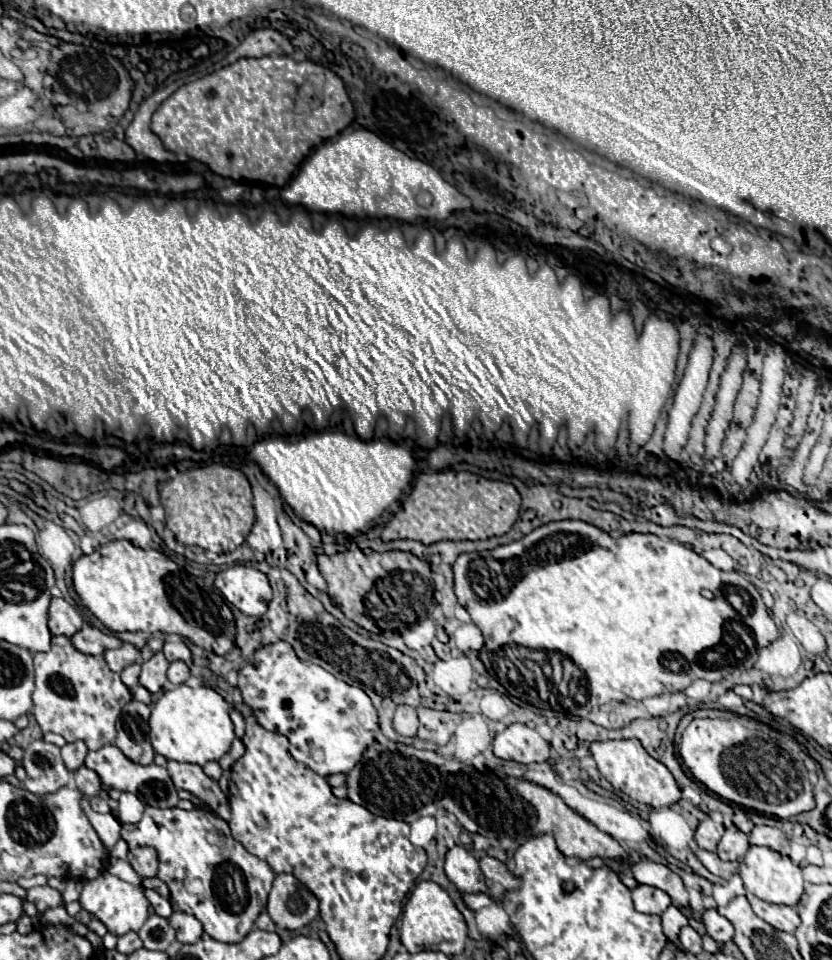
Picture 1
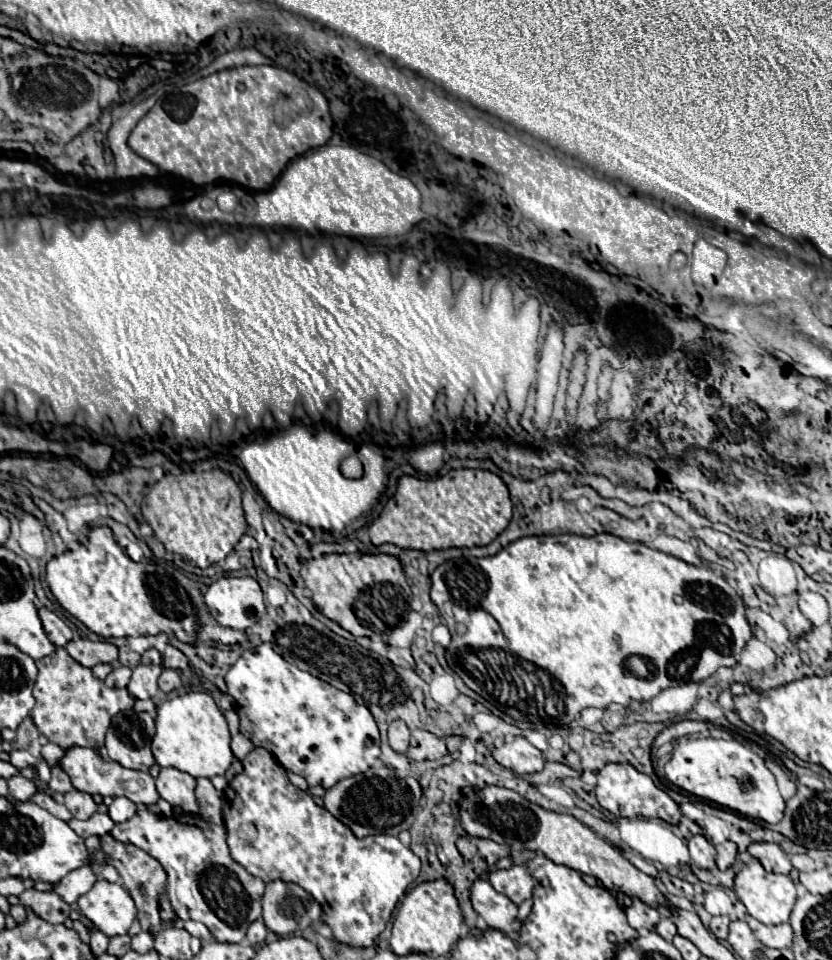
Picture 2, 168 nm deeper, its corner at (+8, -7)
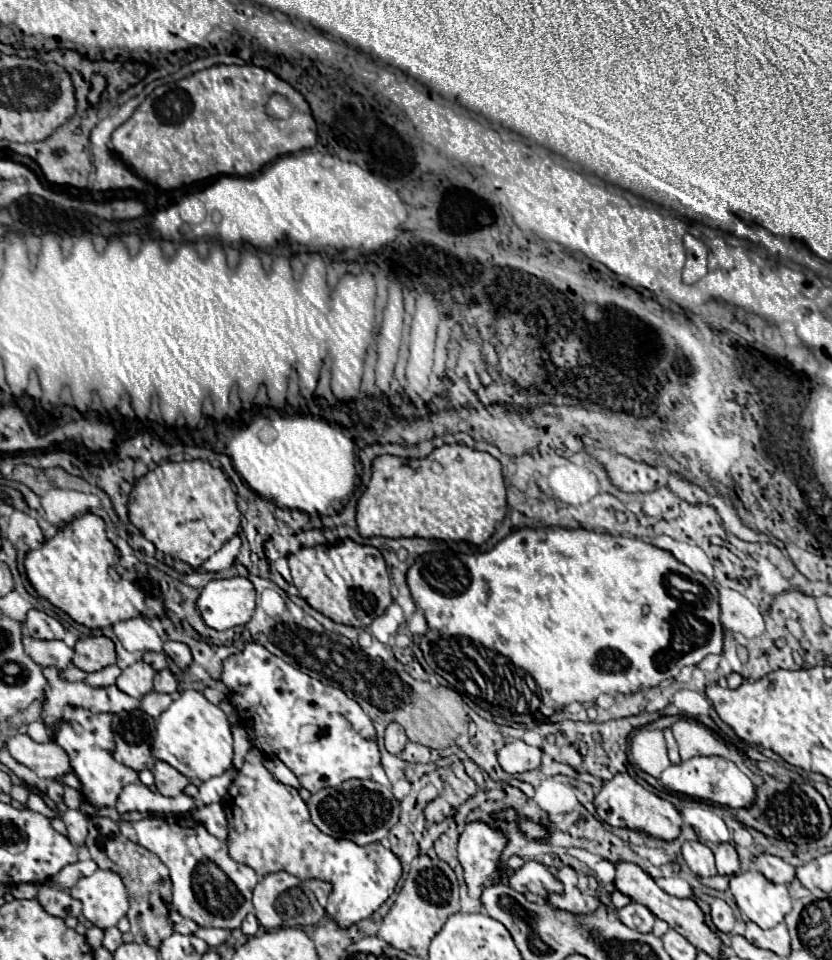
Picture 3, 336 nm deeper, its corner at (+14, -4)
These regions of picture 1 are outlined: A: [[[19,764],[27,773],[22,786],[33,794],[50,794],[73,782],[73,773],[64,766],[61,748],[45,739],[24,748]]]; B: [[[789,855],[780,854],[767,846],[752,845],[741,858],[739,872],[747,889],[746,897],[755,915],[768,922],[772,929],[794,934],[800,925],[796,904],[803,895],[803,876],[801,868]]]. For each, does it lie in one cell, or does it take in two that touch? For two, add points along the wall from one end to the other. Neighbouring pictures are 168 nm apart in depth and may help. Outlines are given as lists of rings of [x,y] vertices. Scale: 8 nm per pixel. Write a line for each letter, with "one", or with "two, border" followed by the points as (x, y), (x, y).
A: one
B: two, border (747, 891), (752, 892), (765, 901), (795, 907)

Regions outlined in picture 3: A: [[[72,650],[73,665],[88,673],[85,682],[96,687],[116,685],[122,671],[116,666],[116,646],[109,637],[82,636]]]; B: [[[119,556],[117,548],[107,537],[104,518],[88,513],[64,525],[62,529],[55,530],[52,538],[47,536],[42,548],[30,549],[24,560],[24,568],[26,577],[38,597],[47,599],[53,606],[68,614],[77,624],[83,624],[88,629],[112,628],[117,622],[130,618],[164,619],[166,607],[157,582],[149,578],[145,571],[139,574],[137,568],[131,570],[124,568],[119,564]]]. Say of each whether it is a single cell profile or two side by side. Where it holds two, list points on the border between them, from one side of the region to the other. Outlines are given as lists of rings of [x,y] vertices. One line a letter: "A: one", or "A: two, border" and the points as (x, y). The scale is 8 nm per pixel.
A: two, border (115, 664), (109, 664), (88, 673)
B: one

